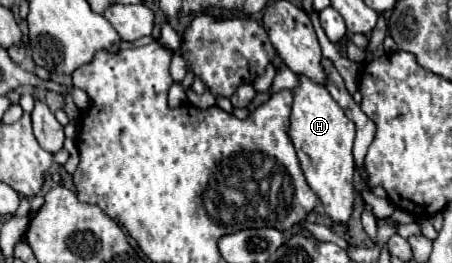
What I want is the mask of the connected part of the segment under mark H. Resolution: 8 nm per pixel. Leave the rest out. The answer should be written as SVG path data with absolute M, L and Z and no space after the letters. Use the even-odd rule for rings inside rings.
M301 76L299 88L293 90L293 112L291 112L289 136L297 150L307 184L321 200L327 216L337 224L349 222L355 200L359 196L359 190L353 184L355 164L351 154L353 140L355 140L355 124L345 116L345 112L331 98L325 86L319 86L309 78Z

